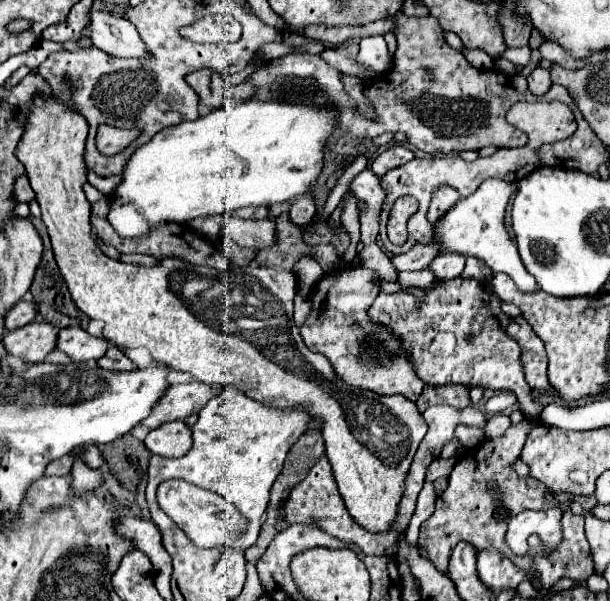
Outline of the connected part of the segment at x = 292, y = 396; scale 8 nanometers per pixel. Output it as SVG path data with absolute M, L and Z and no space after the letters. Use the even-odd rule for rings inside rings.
M36 96L28 114L26 132L16 148L16 156L20 156L20 162L26 166L26 176L36 192L42 220L50 230L58 268L76 306L90 318L102 320L106 324L104 336L114 344L126 348L144 346L150 350L154 360L164 362L174 370L190 372L198 382L234 386L252 400L276 408L304 404L312 418L322 422L320 428L326 442L326 456L332 464L350 516L368 532L392 530L398 516L398 504L406 490L406 474L428 428L416 404L404 396L376 396L370 390L344 384L340 378L336 378L324 354L314 354L306 348L292 318L296 296L296 276L292 272L264 266L236 266L220 272L206 266L184 264L184 260L176 258L164 258L158 266L144 268L108 258L92 234L90 202L82 192L82 186L86 184L86 134L88 124L80 114L72 112L72 108L64 106L56 98L42 100Z

